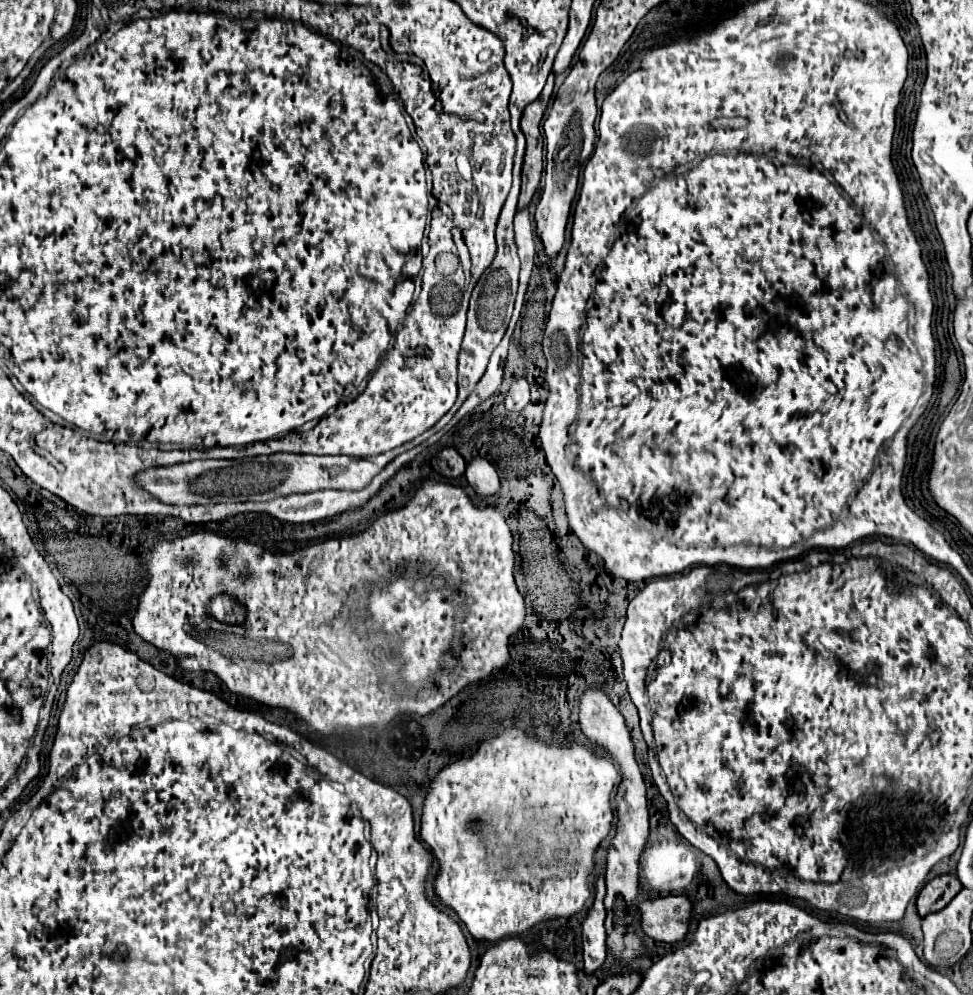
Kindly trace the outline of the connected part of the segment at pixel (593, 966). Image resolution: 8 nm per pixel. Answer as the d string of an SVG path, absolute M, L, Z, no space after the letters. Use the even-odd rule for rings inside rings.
M596 879L596 895L588 915L582 921L582 943L584 943L584 971L594 973L606 959L606 909L604 909L604 881Z

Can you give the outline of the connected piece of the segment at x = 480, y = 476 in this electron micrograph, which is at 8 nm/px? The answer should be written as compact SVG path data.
M474 457L468 465L466 465L466 471L464 471L464 477L466 481L470 483L470 487L482 495L482 497L488 497L488 495L494 495L498 489L500 489L500 479L498 479L498 473L496 469L492 467L492 463L484 457Z

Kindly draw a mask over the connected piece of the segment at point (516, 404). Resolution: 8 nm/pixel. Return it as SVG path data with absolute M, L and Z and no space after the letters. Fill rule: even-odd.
M516 377L506 393L506 399L504 399L506 409L522 411L528 405L528 401L530 401L530 385L524 377Z

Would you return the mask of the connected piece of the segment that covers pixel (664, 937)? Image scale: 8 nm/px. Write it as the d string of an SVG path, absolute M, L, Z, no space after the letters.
M684 895L646 899L638 905L642 931L654 941L682 941L688 931L690 909L692 905Z

